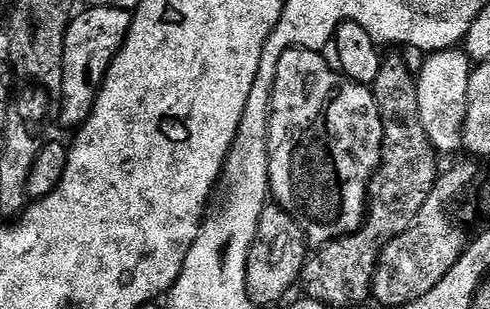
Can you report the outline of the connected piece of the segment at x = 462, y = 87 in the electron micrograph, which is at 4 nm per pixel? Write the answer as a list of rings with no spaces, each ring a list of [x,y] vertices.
[[[455,47],[429,54],[424,67],[416,75],[421,125],[439,154],[445,155],[461,150],[462,129],[467,115],[468,83],[473,70],[472,62],[465,50]]]

